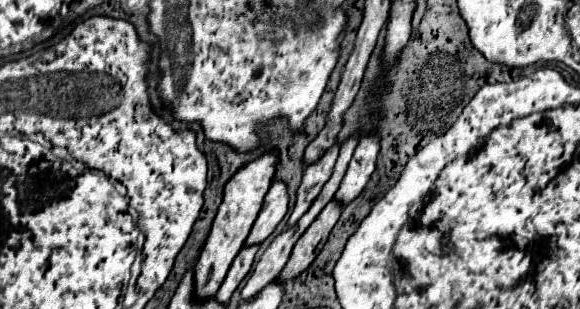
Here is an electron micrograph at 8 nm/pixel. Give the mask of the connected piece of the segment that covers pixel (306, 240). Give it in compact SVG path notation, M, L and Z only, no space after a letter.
M334 200L320 212L320 216L312 222L312 226L296 242L288 264L284 266L284 270L278 276L278 284L288 284L290 280L298 278L304 270L308 270L308 266L316 260L318 252L326 244L330 230L334 228L334 224L340 218L340 212L342 212L342 206Z

